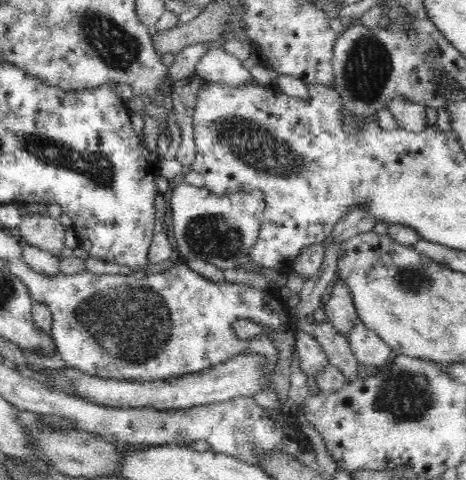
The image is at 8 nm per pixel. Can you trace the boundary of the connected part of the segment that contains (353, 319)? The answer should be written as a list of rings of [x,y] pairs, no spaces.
[[[344,282],[332,286],[330,299],[320,310],[320,317],[332,323],[332,327],[346,339],[359,321],[352,296]]]

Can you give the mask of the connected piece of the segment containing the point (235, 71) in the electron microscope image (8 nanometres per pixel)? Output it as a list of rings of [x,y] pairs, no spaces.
[[[215,44],[210,47],[196,62],[194,73],[204,81],[242,86],[252,83],[250,72],[242,67],[241,61],[226,53],[221,46]]]

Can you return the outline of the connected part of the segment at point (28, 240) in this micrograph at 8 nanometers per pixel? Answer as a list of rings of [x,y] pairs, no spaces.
[[[24,216],[18,232],[26,247],[38,247],[54,256],[65,247],[65,228],[56,218],[50,216]]]

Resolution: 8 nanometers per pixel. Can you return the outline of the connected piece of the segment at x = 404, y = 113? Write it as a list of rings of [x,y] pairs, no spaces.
[[[394,96],[388,100],[386,108],[393,114],[400,129],[420,132],[426,128],[426,110],[423,104],[416,104],[403,96]]]

